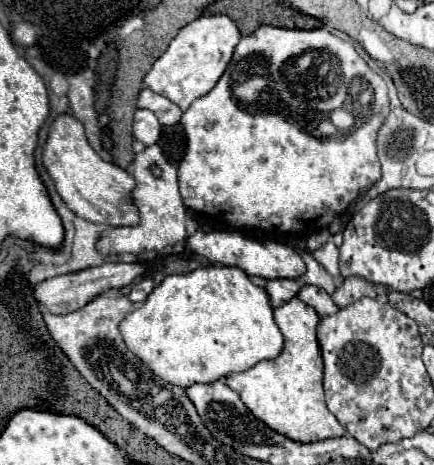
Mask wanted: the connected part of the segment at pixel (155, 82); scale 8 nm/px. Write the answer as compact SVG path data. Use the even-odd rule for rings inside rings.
M199 16L197 20L183 26L179 34L171 40L169 48L157 58L157 62L143 78L143 86L167 96L181 110L187 110L193 100L205 96L217 84L233 56L233 48L239 42L239 38L241 34L229 16Z

